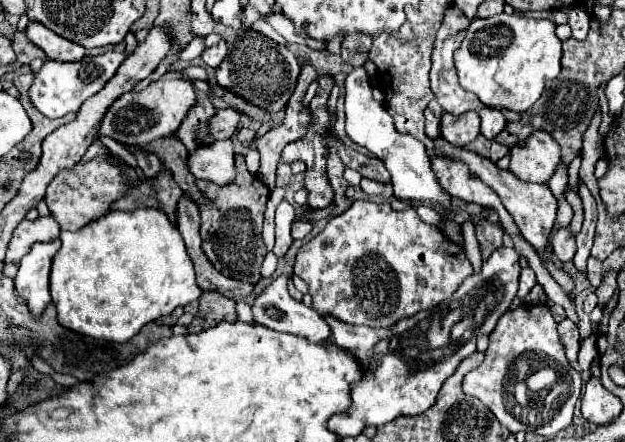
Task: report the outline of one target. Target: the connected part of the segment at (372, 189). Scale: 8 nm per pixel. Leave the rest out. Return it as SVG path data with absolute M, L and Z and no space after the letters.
M362 179L360 183L362 191L366 195L374 195L374 197L380 197L382 201L388 201L392 197L392 185L384 185L384 183L376 183L376 181L370 181L370 179Z

